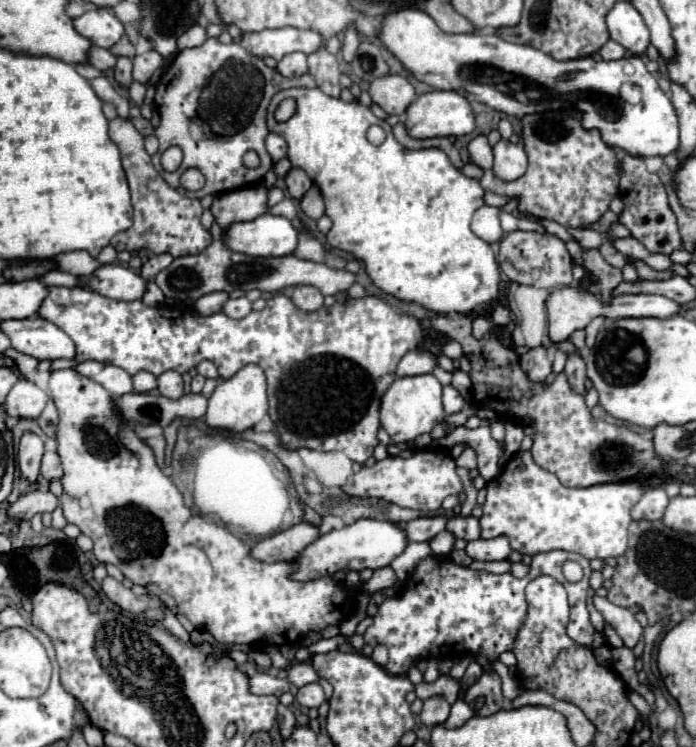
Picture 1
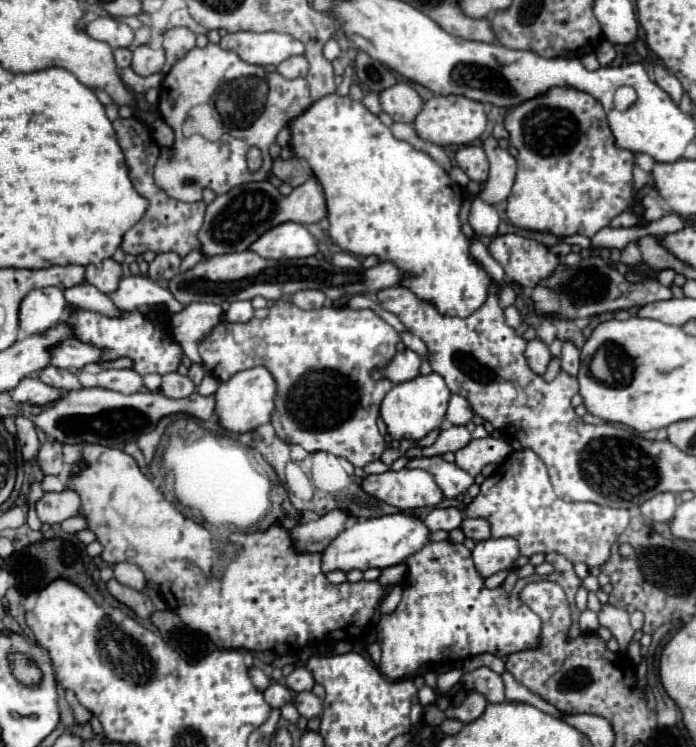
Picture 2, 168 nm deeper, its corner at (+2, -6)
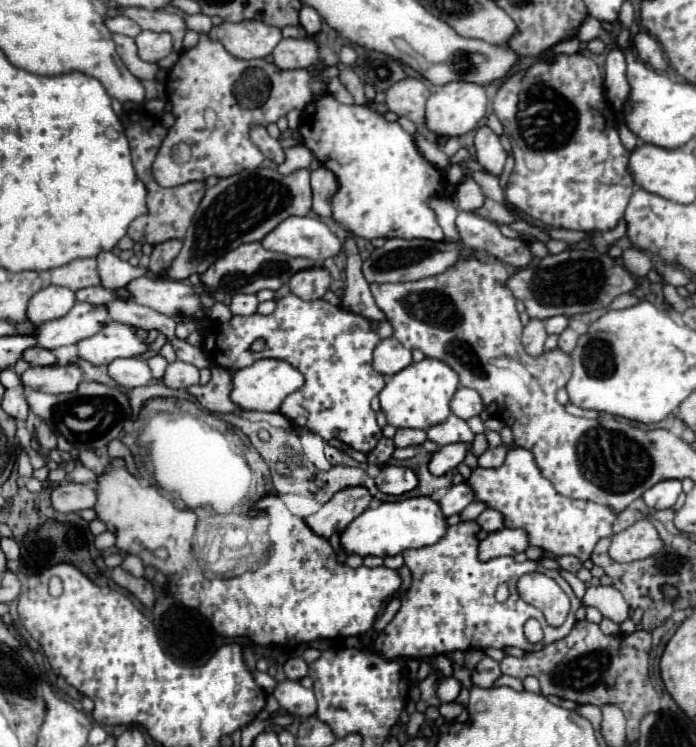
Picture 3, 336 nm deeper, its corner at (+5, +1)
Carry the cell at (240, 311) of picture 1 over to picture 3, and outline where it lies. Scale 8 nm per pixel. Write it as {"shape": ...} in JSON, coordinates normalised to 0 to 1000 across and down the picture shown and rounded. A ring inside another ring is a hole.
{"shape":[[[339,394],[339,396],[333,396],[330,418],[356,423],[356,420],[368,418],[368,410],[371,410],[371,402],[368,402],[365,394]]]}

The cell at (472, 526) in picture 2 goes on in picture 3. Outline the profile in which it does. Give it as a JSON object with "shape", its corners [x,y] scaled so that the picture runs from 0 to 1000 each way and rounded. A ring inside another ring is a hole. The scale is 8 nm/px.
{"shape":[[[698,680],[698,683],[684,693],[684,699],[687,699],[687,704],[690,704],[693,710],[698,710],[698,712],[716,712],[716,710],[724,707],[724,704],[721,704],[721,688],[716,688],[716,683],[704,683],[704,680]]]}

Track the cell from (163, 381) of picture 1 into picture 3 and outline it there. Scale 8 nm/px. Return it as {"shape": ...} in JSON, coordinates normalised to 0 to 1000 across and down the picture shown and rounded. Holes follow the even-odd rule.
{"shape":[[[253,482],[253,485],[241,487],[233,511],[241,519],[270,519],[270,517],[284,514],[284,506],[287,506],[287,501],[284,501],[282,490]]]}

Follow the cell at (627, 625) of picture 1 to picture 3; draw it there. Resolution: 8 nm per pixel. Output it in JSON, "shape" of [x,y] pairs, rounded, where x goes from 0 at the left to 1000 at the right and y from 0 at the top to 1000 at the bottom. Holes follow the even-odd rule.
{"shape":[[[848,784],[836,806],[859,814],[868,827],[876,827],[885,835],[894,835],[905,825],[905,811],[882,784]]]}

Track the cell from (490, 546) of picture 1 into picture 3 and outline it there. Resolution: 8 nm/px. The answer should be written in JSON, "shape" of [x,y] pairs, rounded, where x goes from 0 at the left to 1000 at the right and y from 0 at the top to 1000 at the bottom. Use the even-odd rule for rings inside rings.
{"shape":[[[721,707],[716,712],[701,715],[687,728],[687,750],[701,752],[701,750],[716,747],[716,744],[739,744],[744,739],[753,739],[756,734],[759,734],[759,726],[756,726],[753,710]]]}

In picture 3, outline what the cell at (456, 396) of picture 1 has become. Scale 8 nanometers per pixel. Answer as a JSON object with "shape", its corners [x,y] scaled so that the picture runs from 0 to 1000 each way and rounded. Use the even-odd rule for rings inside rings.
{"shape":[[[658,519],[649,538],[647,538],[647,549],[652,557],[664,560],[664,562],[672,562],[678,557],[687,557],[693,549],[695,549],[695,541],[693,541],[693,533],[684,522],[675,522],[675,519]]]}

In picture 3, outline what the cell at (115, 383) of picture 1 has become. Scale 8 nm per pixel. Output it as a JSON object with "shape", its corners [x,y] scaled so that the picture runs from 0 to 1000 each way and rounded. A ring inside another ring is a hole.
{"shape":[[[175,479],[164,482],[155,487],[155,501],[158,506],[175,517],[175,519],[201,519],[218,511],[218,498],[210,485],[195,482],[195,479]]]}

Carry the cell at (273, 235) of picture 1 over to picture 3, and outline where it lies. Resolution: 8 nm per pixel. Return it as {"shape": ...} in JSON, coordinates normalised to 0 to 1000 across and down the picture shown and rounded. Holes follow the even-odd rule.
{"shape":[[[448,289],[411,292],[411,297],[402,297],[388,313],[382,313],[382,319],[376,319],[376,329],[422,345],[451,345],[454,351],[466,351],[491,335],[483,313],[477,313],[463,295]]]}

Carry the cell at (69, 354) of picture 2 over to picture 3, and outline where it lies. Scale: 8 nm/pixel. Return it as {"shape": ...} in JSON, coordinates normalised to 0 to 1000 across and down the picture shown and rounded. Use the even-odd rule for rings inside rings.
{"shape":[[[158,431],[141,447],[121,452],[109,461],[112,479],[132,487],[158,487],[167,479],[190,479],[216,466],[228,444],[216,442],[210,455],[201,455],[193,447],[193,436]]]}

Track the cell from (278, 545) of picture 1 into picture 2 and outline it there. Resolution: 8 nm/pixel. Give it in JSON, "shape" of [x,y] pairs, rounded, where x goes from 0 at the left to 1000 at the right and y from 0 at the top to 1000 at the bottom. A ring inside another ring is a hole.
{"shape":[[[478,681],[447,700],[418,708],[418,719],[427,738],[444,738],[444,740],[467,738],[470,730],[496,708],[501,695],[504,687],[499,681]]]}

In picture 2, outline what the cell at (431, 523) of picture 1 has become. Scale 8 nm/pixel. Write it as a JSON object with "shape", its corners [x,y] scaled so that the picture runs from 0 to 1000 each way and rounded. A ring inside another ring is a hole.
{"shape":[[[642,679],[642,681],[619,681],[619,687],[608,695],[611,703],[619,708],[619,711],[631,711],[631,708],[639,708],[639,711],[651,711],[662,703],[665,697],[665,681],[659,679]]]}

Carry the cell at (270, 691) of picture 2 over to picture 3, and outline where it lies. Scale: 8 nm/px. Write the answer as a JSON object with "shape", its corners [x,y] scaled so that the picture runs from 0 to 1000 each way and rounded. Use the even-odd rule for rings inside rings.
{"shape":[[[408,910],[391,924],[391,932],[420,959],[443,961],[443,959],[454,956],[454,932],[448,924],[437,921],[431,913]]]}

